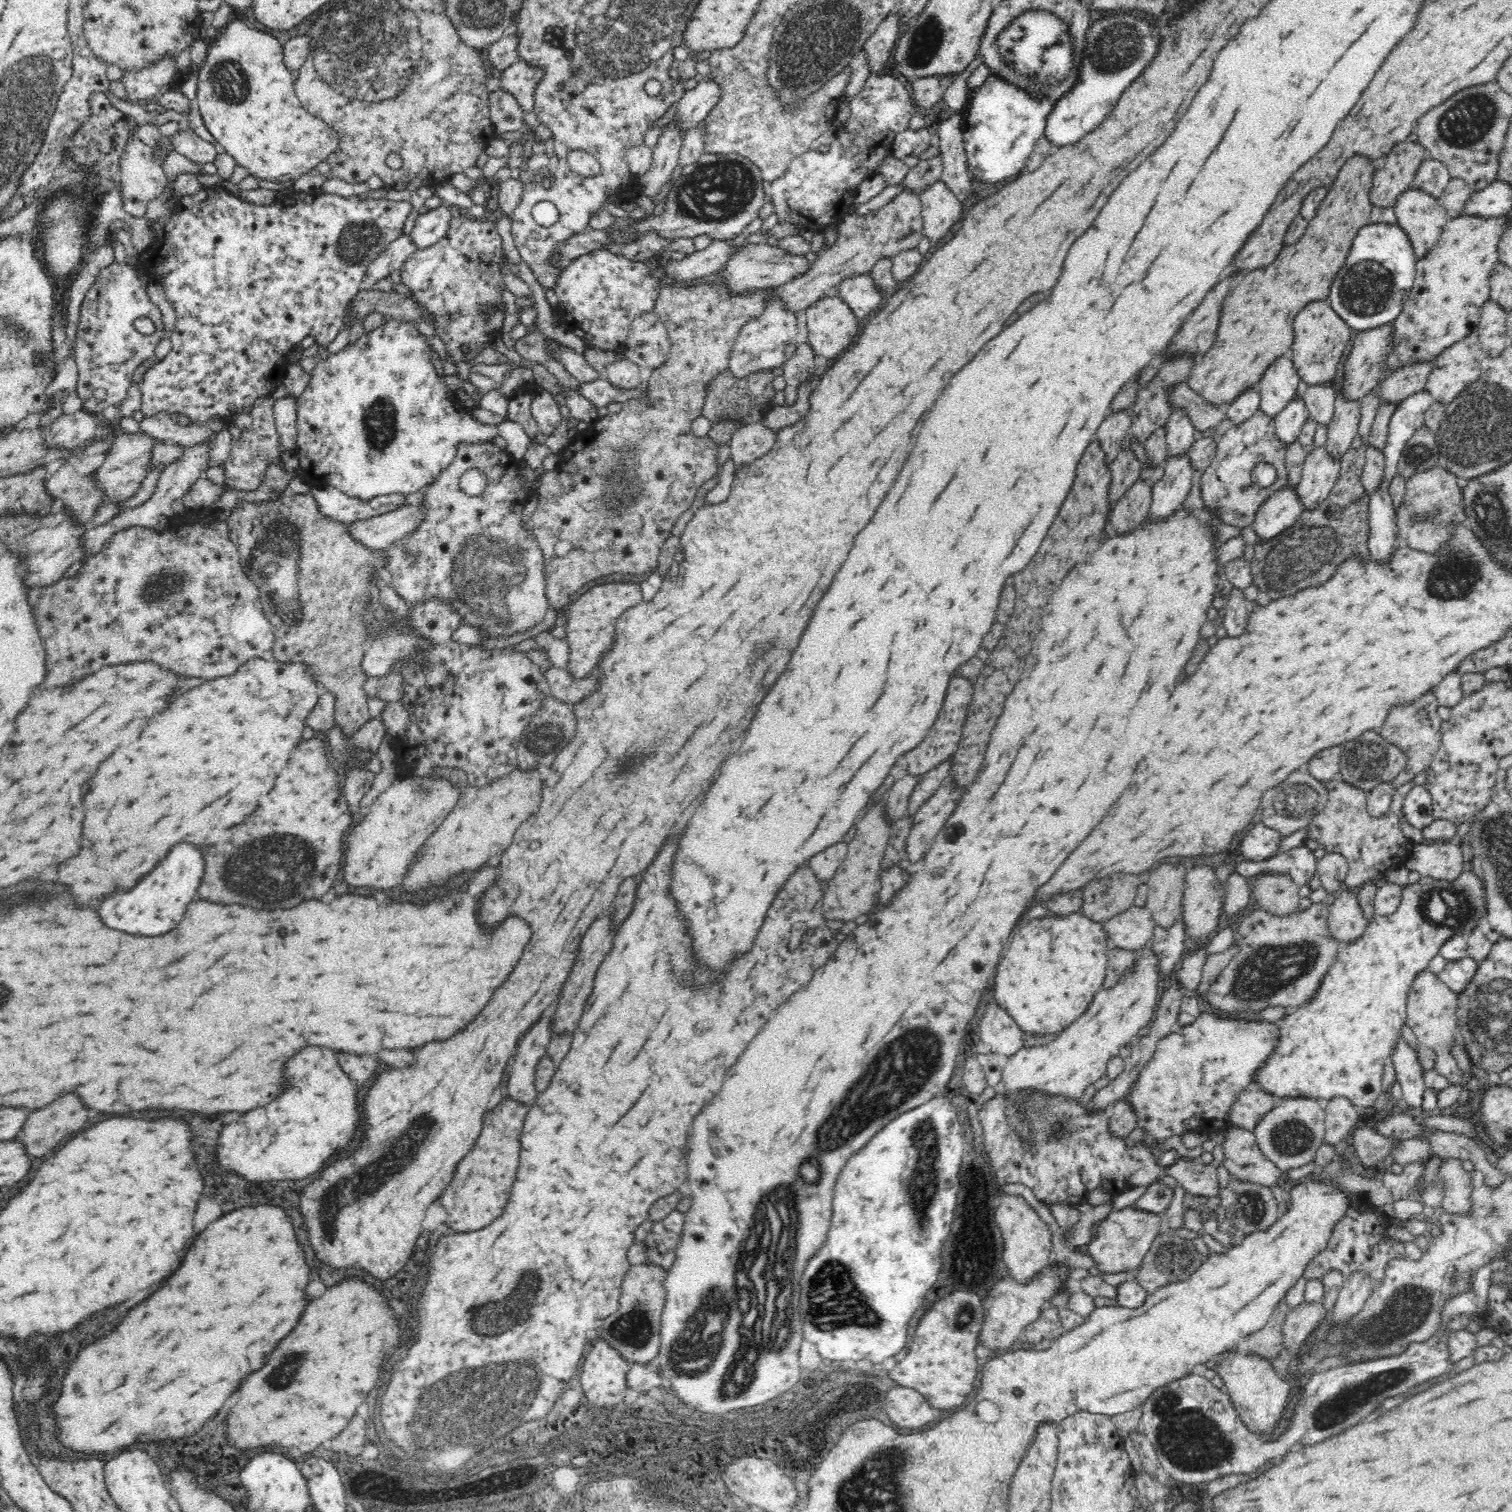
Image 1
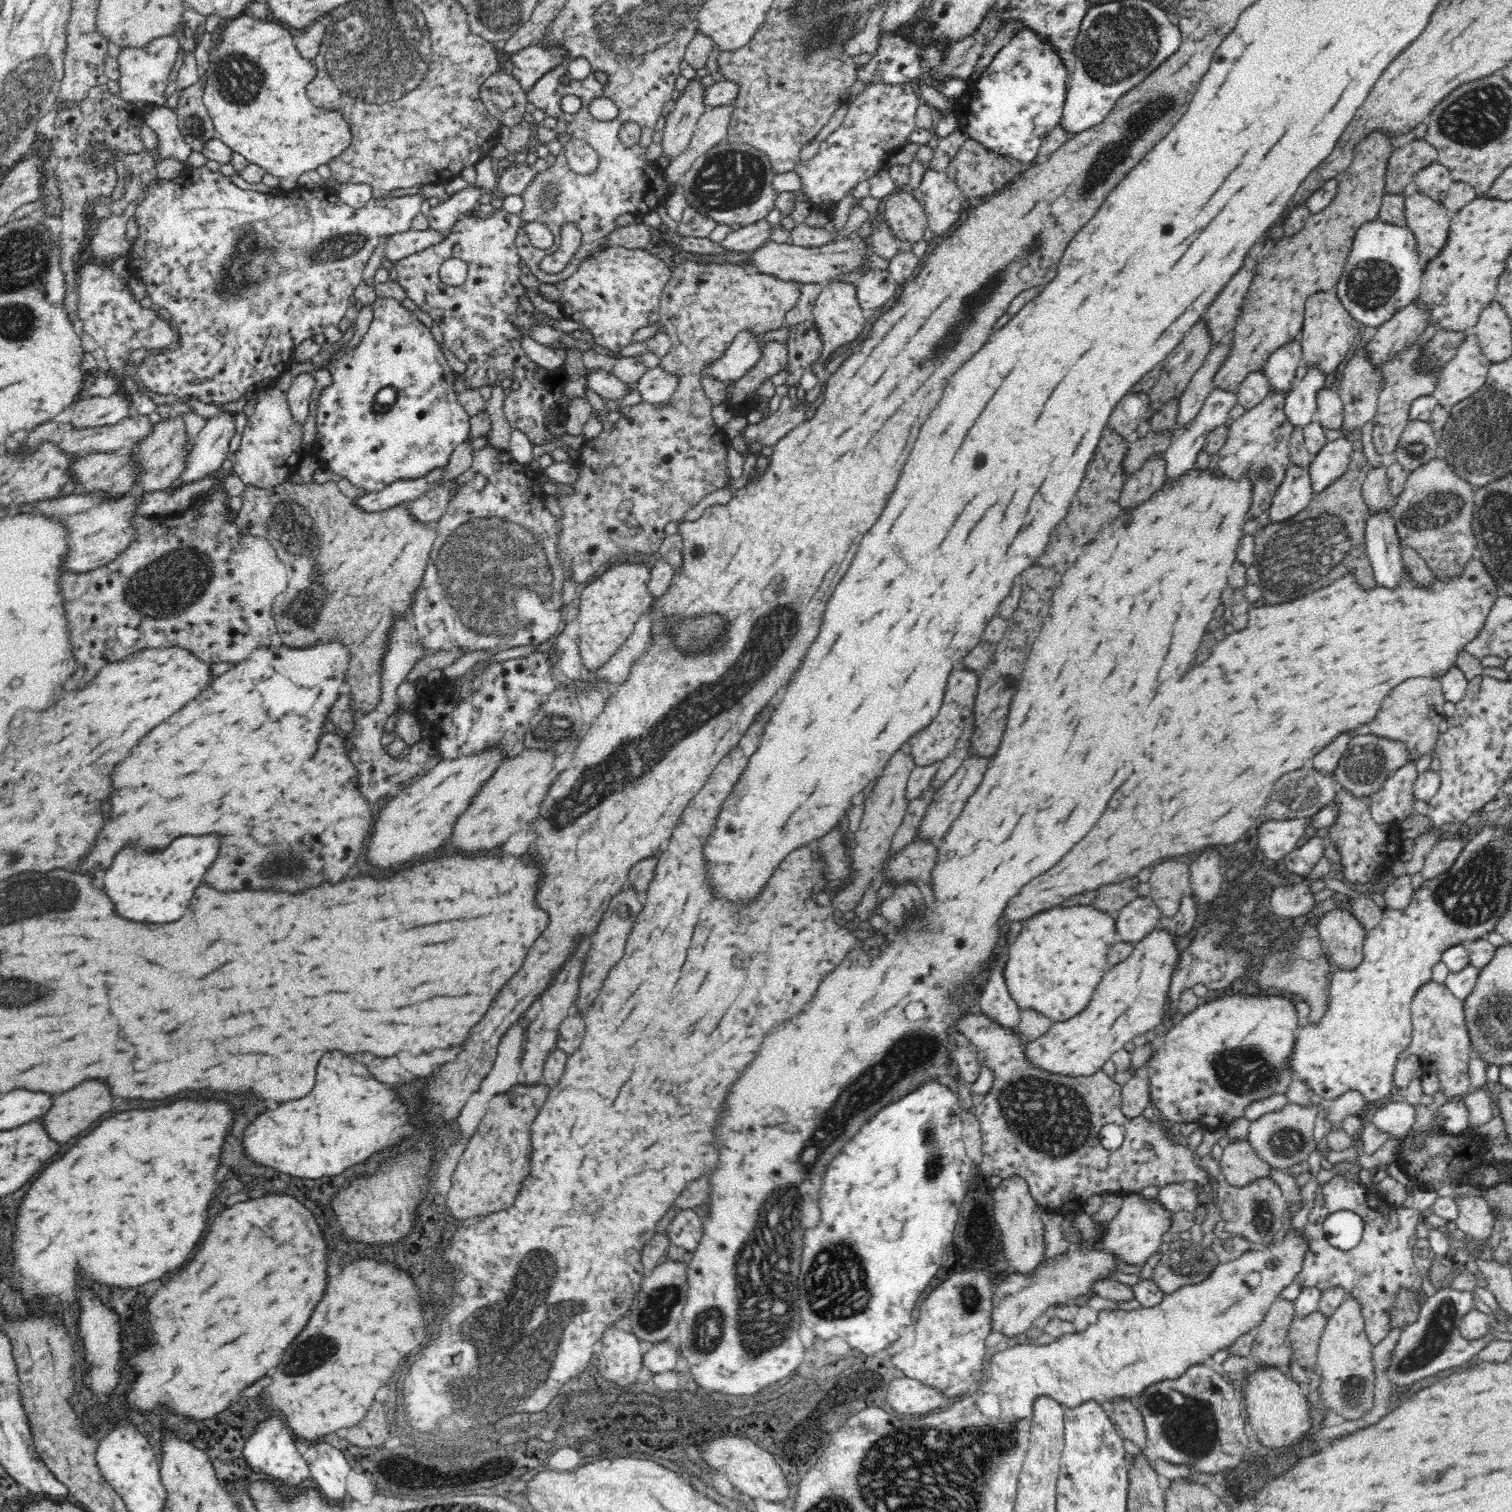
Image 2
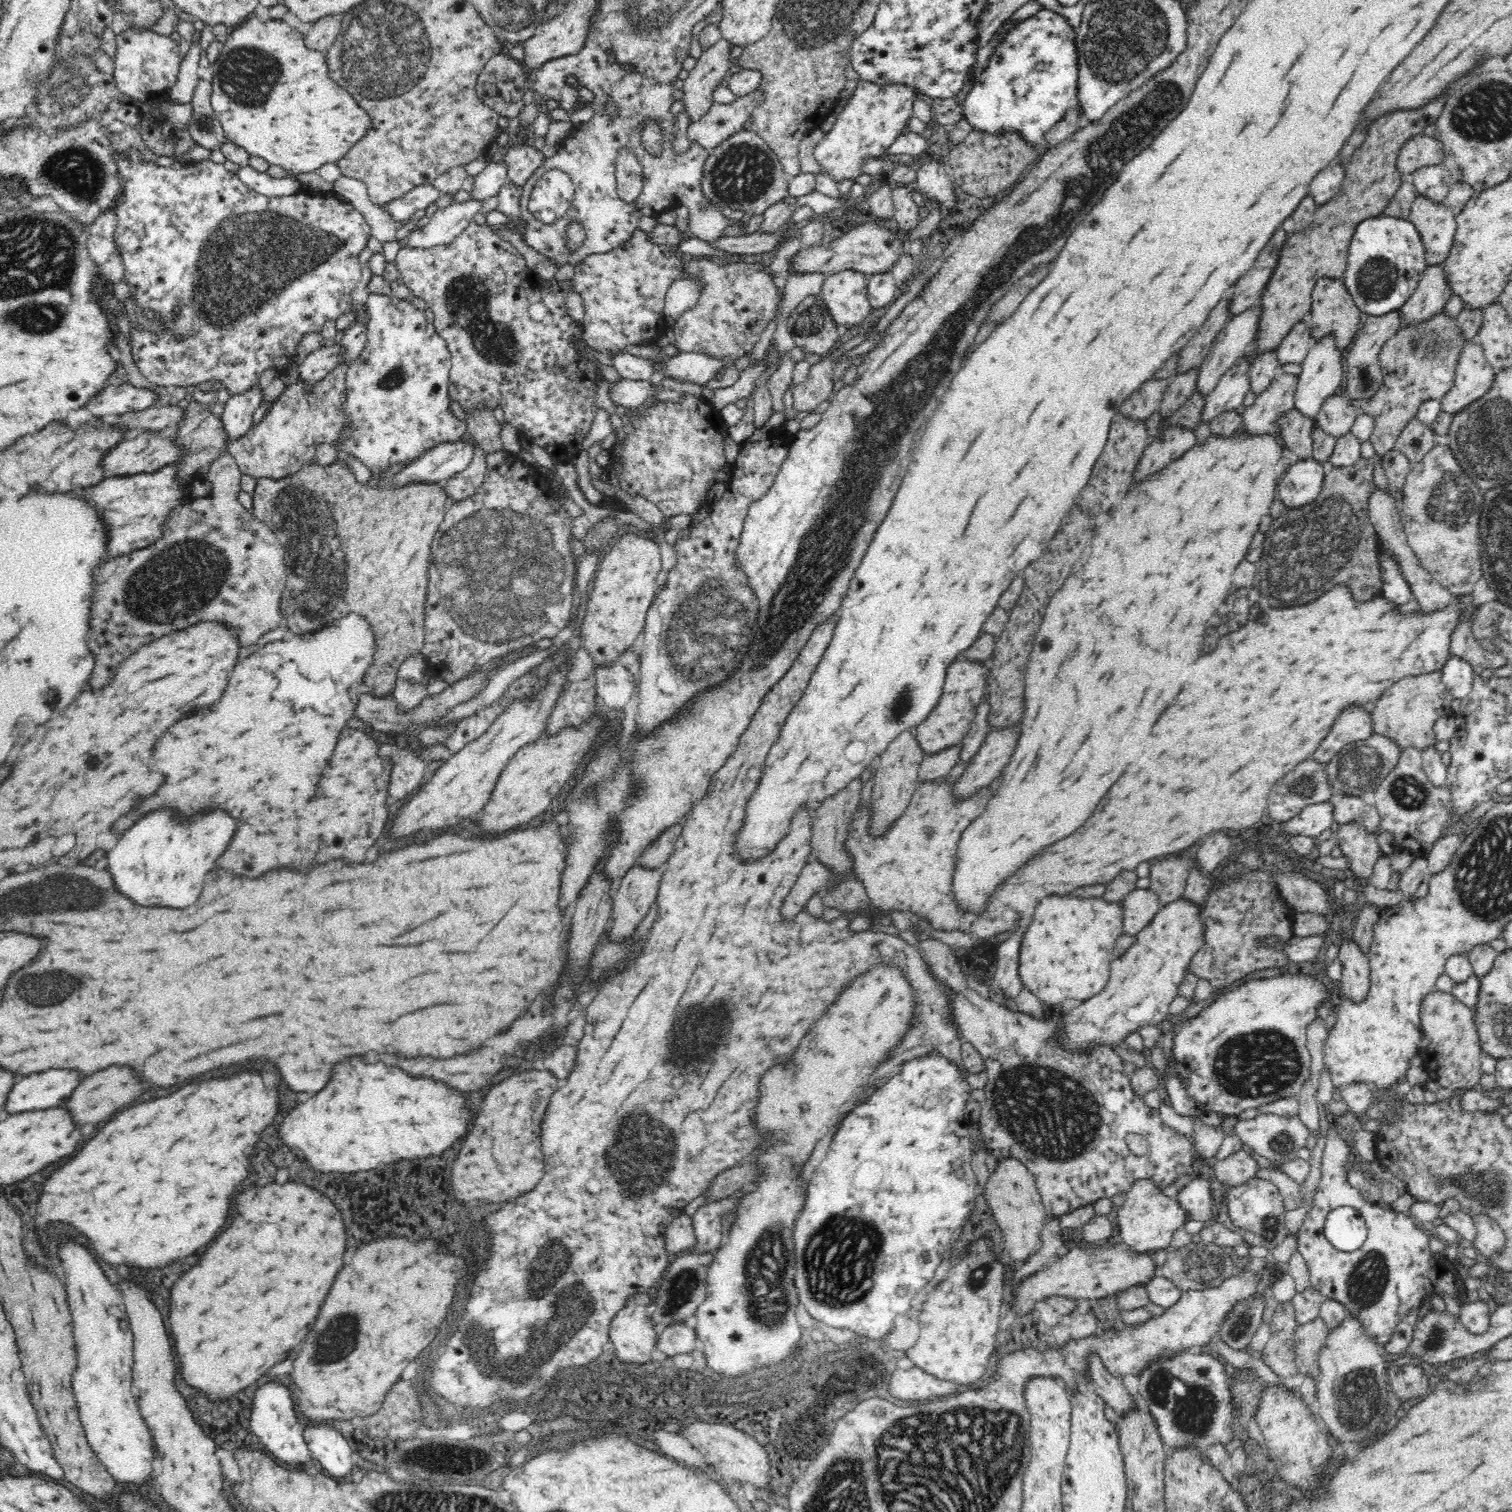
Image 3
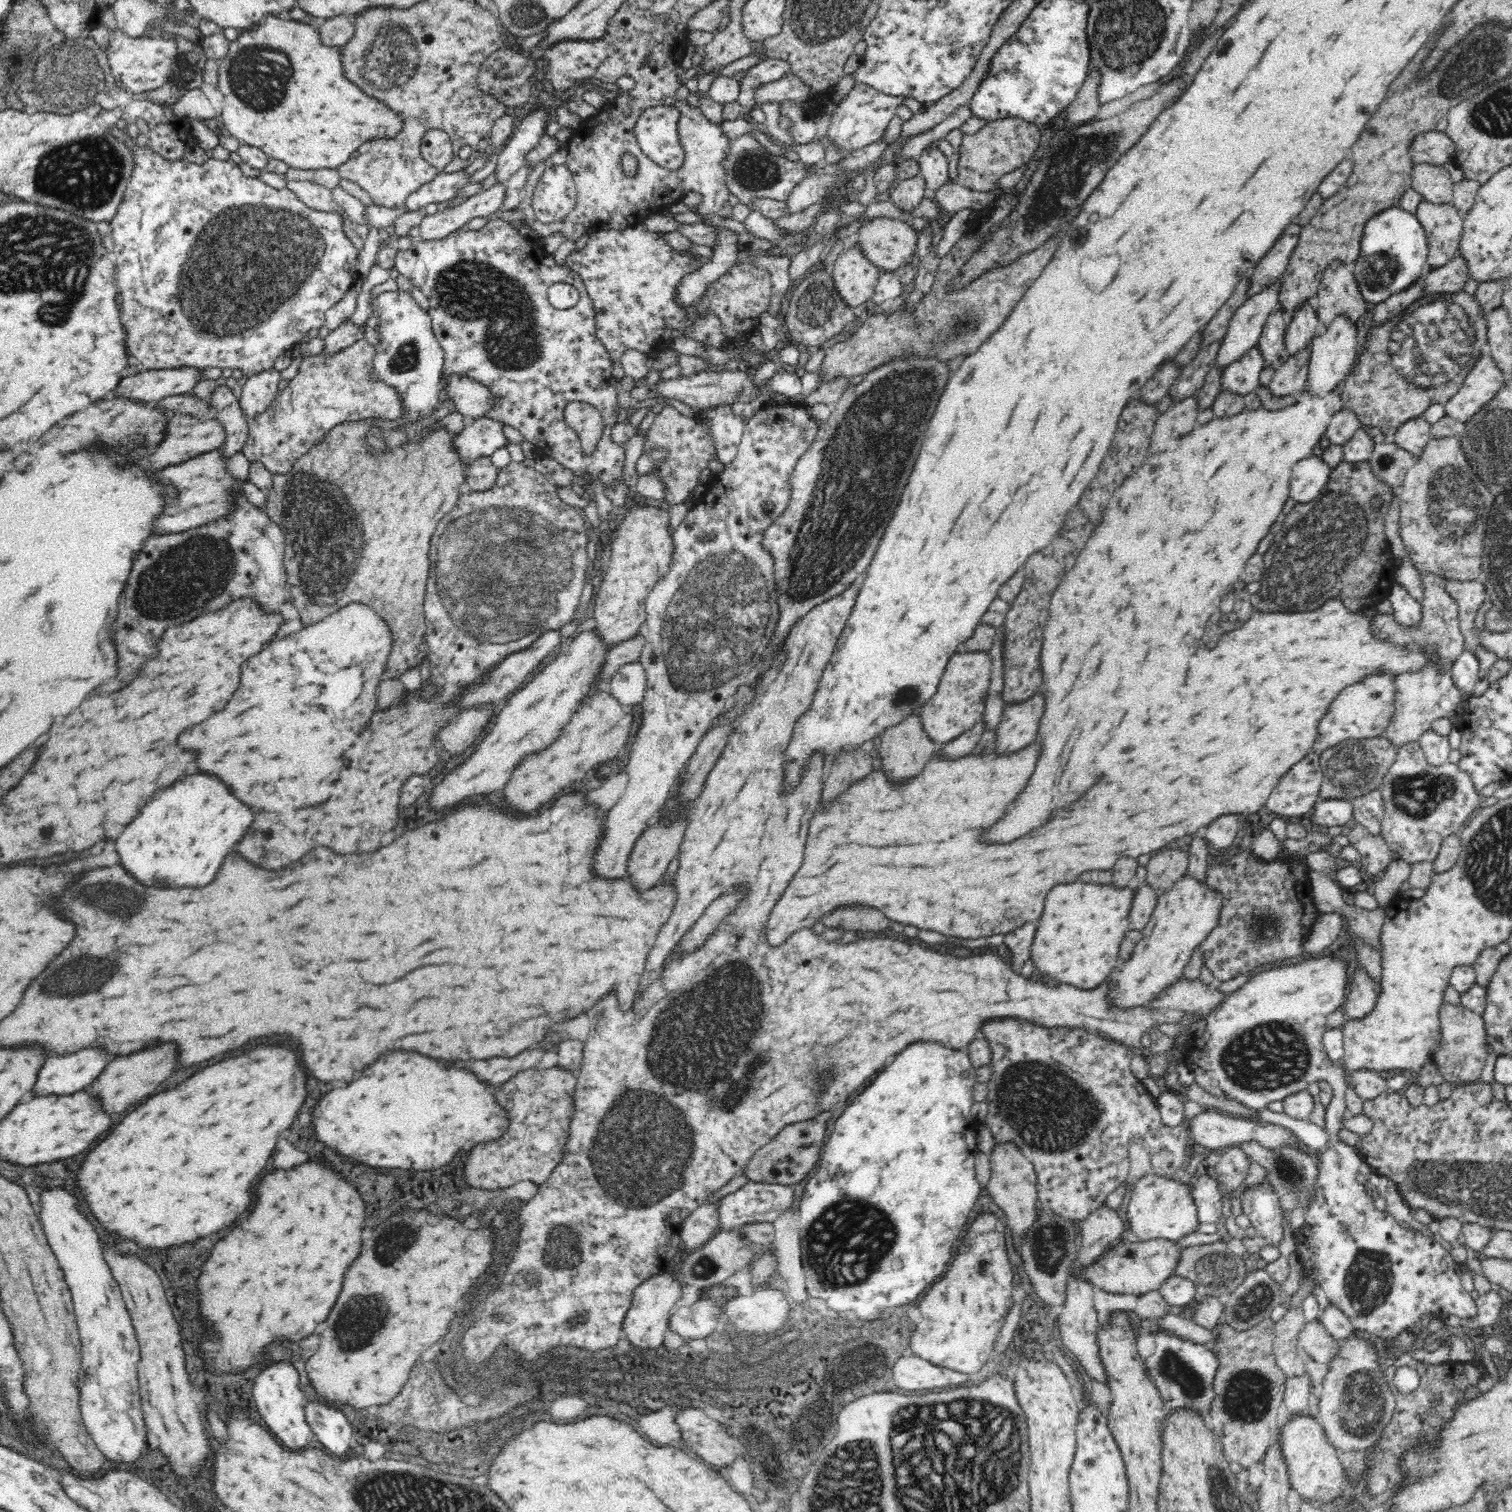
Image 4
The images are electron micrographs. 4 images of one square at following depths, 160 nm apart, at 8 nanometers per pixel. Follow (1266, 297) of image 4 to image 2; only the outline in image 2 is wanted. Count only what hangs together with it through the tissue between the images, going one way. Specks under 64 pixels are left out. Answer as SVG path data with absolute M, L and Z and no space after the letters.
M1229 341L1220 342L1212 347L1204 365L1190 379L1186 390L1178 398L1178 414L1176 418L1176 429L1182 430L1197 418L1204 401L1213 391L1212 378L1216 370L1224 363L1229 354Z

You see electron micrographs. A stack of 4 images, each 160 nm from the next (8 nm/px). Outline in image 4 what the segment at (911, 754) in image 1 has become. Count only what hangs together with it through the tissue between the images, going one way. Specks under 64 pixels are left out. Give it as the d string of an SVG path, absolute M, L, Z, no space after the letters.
M985 652L956 653L950 657L936 694L920 712L922 727L930 740L950 742L981 720L990 684L991 666L991 656Z

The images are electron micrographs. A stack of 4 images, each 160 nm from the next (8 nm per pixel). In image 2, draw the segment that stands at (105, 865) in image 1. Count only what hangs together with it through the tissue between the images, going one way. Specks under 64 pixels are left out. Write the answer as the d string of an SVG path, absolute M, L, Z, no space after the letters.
M332 641L332 644L320 644L320 646L304 648L304 650L292 650L292 648L286 648L283 644L280 648L270 646L253 650L253 653L246 660L232 666L232 670L228 670L226 674L218 676L212 682L212 686L202 690L192 702L188 702L184 708L180 708L174 716L170 716L166 722L162 722L160 726L150 730L140 740L136 750L132 750L132 754L126 760L122 760L112 772L112 794L110 794L110 800L108 800L110 802L110 812L108 812L108 818L104 820L102 830L96 836L94 848L86 856L86 864L82 864L82 872L92 872L92 868L98 866L98 864L104 870L108 870L110 864L114 862L116 854L126 844L136 844L142 850L164 850L172 840L176 840L178 836L186 836L186 834L192 834L192 836L238 834L238 830L242 830L240 826L248 826L248 822L258 814L254 810L264 810L266 812L268 806L272 806L272 802L276 802L276 794L280 792L280 786L284 786L284 782L292 782L294 774L300 772L304 762L308 762L308 758L312 758L312 754L316 752L318 736L322 734L322 726L328 720L324 714L328 714L330 706L338 698L338 688L344 684L344 670L348 668L349 659L350 653L346 651L346 645L342 645L338 641L336 641L336 644Z

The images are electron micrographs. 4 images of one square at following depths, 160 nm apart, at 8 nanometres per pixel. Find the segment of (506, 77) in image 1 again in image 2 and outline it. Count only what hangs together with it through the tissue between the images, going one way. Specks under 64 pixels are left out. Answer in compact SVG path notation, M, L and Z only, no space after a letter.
M536 44L510 55L509 60L513 66L512 77L520 83L523 92L528 94L536 81L540 80L546 72L562 64L564 49L562 47L542 49Z

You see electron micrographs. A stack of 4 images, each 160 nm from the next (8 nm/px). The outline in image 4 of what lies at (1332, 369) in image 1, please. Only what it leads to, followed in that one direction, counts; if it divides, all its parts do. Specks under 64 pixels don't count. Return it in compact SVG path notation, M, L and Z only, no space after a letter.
M1334 261L1322 272L1313 301L1320 322L1328 327L1338 317L1347 318L1351 324L1366 314L1366 305L1352 274L1350 266Z

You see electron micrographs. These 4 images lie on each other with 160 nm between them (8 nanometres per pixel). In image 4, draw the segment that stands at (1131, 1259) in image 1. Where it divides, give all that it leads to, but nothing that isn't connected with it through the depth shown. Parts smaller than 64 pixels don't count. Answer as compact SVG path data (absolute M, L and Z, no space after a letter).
M1151 1171L1131 1187L1126 1218L1127 1232L1134 1233L1140 1242L1156 1239L1178 1241L1189 1232L1196 1231L1199 1223L1196 1205L1190 1197L1190 1188L1178 1183L1175 1178L1160 1177Z

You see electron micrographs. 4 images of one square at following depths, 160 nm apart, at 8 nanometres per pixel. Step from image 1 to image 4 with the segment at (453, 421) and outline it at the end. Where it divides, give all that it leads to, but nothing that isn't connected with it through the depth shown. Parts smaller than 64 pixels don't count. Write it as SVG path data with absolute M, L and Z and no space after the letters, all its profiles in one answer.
M382 292L376 297L379 313L376 331L378 344L372 358L370 377L390 385L402 401L402 425L395 430L406 433L408 423L429 418L440 406L439 392L443 380L445 353L433 331L431 318L408 292Z

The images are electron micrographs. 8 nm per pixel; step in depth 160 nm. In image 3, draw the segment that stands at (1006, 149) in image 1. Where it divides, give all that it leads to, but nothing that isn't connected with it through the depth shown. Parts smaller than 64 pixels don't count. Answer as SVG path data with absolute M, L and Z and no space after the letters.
M1040 9L1034 16L1015 25L996 45L988 66L980 72L972 90L964 98L962 112L973 130L998 137L1016 133L1030 147L1038 149L1044 135L1064 118L1067 110L1077 108L1078 55L1074 36L1075 30L1064 17L1046 9Z

